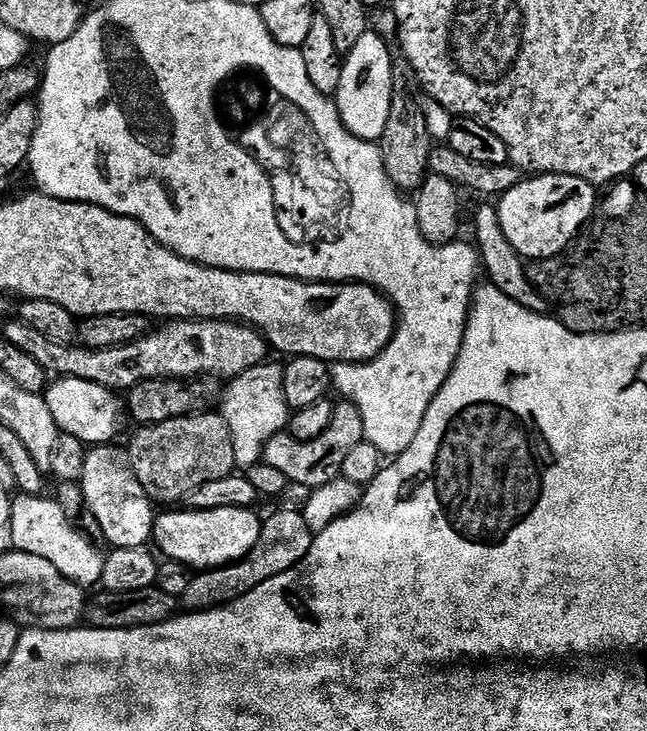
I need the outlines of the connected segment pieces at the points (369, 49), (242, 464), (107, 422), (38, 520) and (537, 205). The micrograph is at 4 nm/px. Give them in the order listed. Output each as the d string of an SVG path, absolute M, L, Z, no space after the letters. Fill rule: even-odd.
M369 30L362 34L358 46L346 54L342 82L338 82L338 90L334 93L334 103L346 130L363 140L379 141L386 130L386 121L390 118L394 56L388 53L388 48L389 41L383 40L376 31Z
M265 362L256 368L246 370L227 385L222 396L222 415L230 426L234 442L234 458L237 469L247 470L261 463L264 447L275 435L288 427L290 409L284 393L281 392L282 368L279 364ZM224 408L224 409L223 409Z
M73 376L59 377L45 389L44 397L59 431L67 432L88 446L107 445L115 441L124 419L121 397L98 383Z
M16 494L11 497L12 517L8 523L11 547L18 552L38 554L38 558L46 558L50 566L54 566L70 582L74 582L85 590L92 590L100 584L105 553L95 548L93 541L70 518L66 518L66 510L54 498L47 500L47 495L25 496Z
M557 172L532 174L520 180L518 186L514 186L498 200L502 230L510 246L528 262L561 256L573 247L575 240L572 239L576 235L579 237L595 217L598 207L596 192L597 185L577 176Z

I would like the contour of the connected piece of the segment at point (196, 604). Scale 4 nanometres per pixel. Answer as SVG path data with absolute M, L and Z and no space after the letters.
M284 508L281 512L274 513L269 520L265 519L261 523L258 542L241 560L236 561L234 564L225 564L223 568L200 570L193 575L190 587L186 589L186 594L182 598L183 607L185 604L185 609L188 612L205 612L207 608L219 608L221 604L233 604L238 598L250 594L250 590L262 586L262 582L290 570L298 562L302 562L302 558L306 558L306 554L310 550L313 539L314 533L308 528L303 511L291 512L290 509Z

